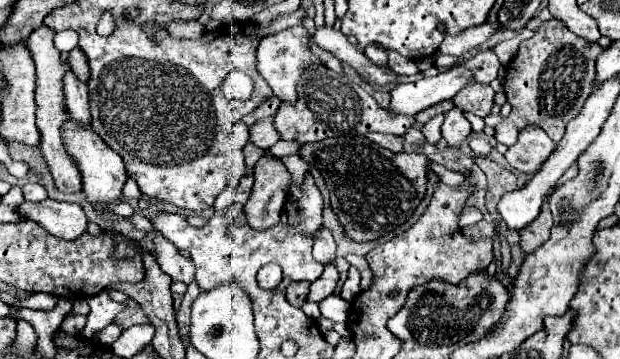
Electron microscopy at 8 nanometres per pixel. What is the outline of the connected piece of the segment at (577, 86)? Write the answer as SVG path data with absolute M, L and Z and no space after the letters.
M550 18L542 22L534 36L520 44L518 54L508 64L502 86L512 112L494 128L494 138L500 144L512 146L524 126L538 124L554 142L560 142L566 124L582 110L586 98L594 88L594 60L600 52L602 46L574 36L574 32L570 32L562 20Z

